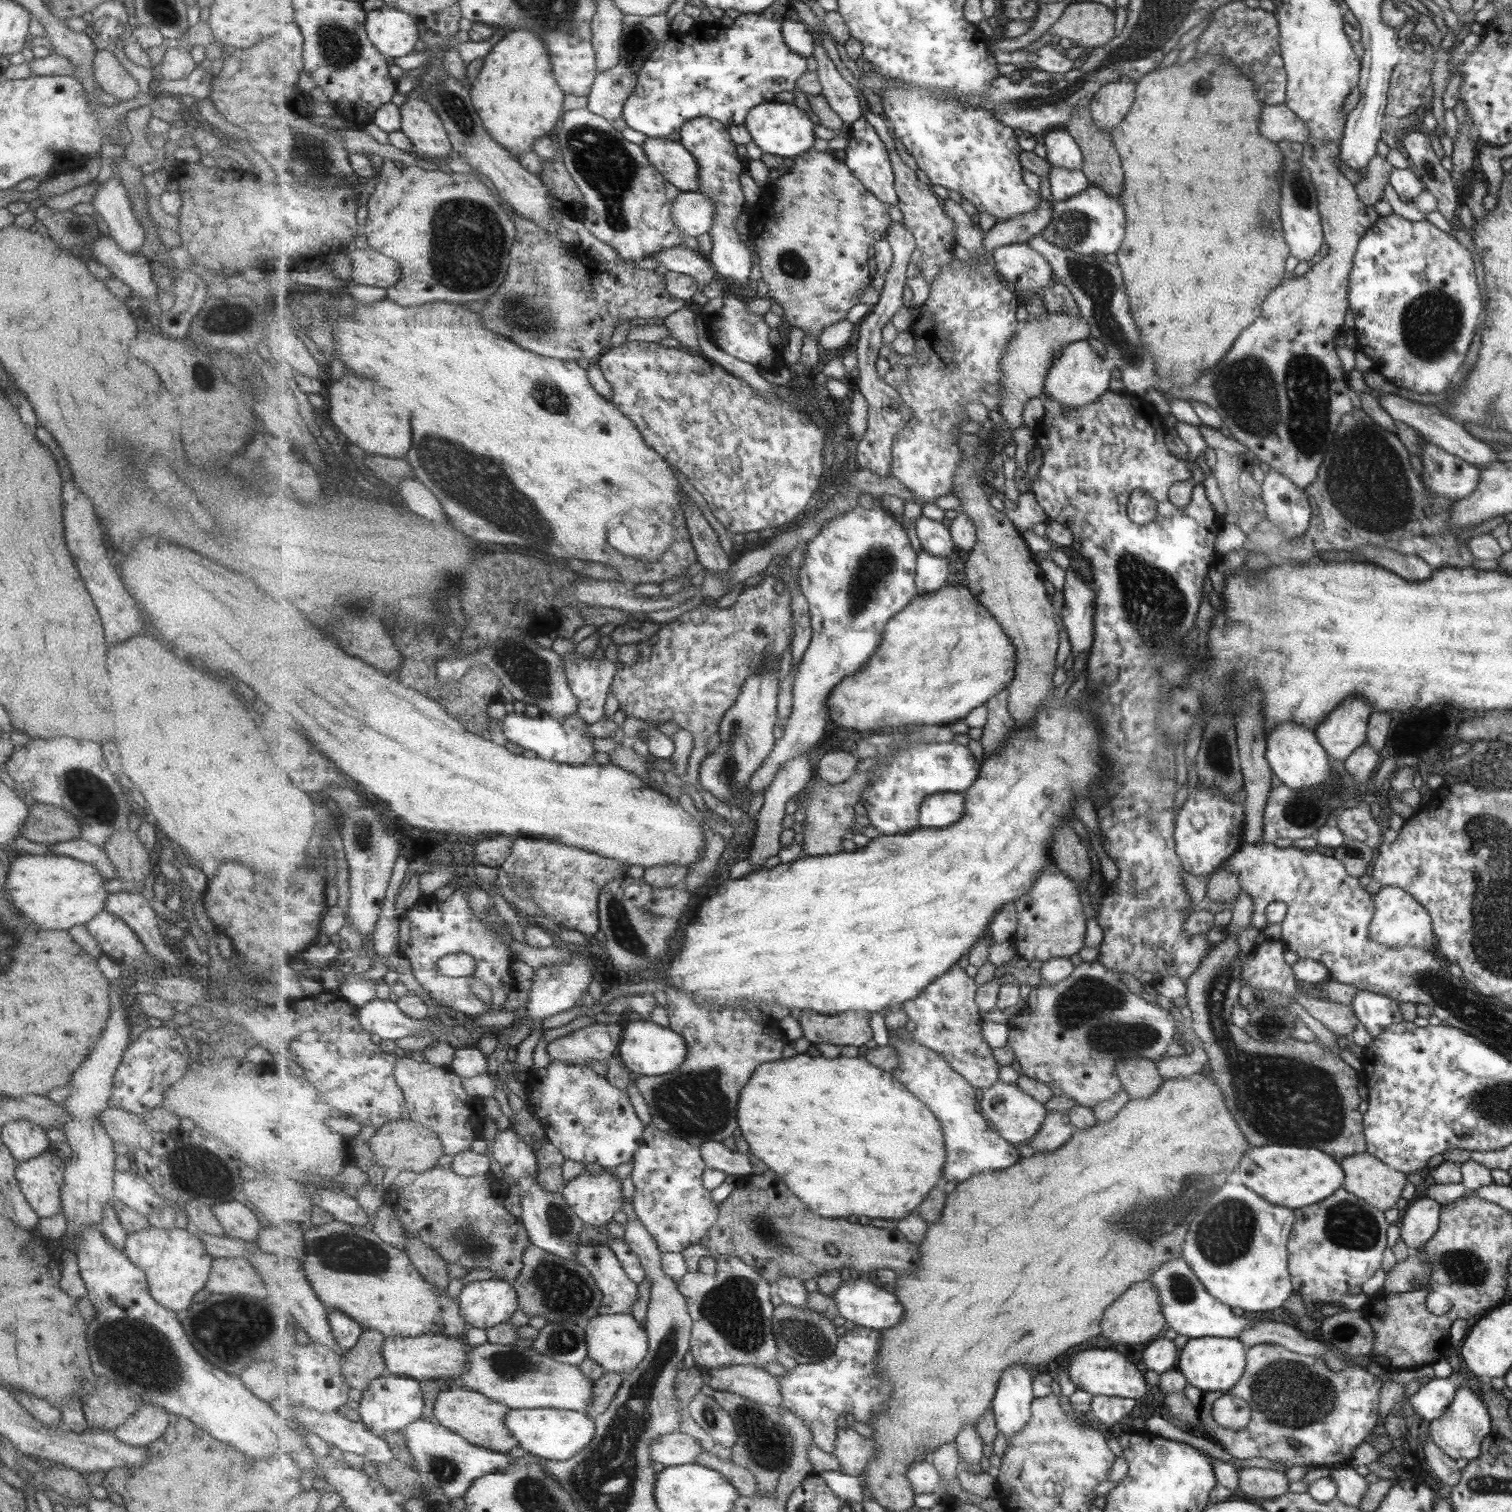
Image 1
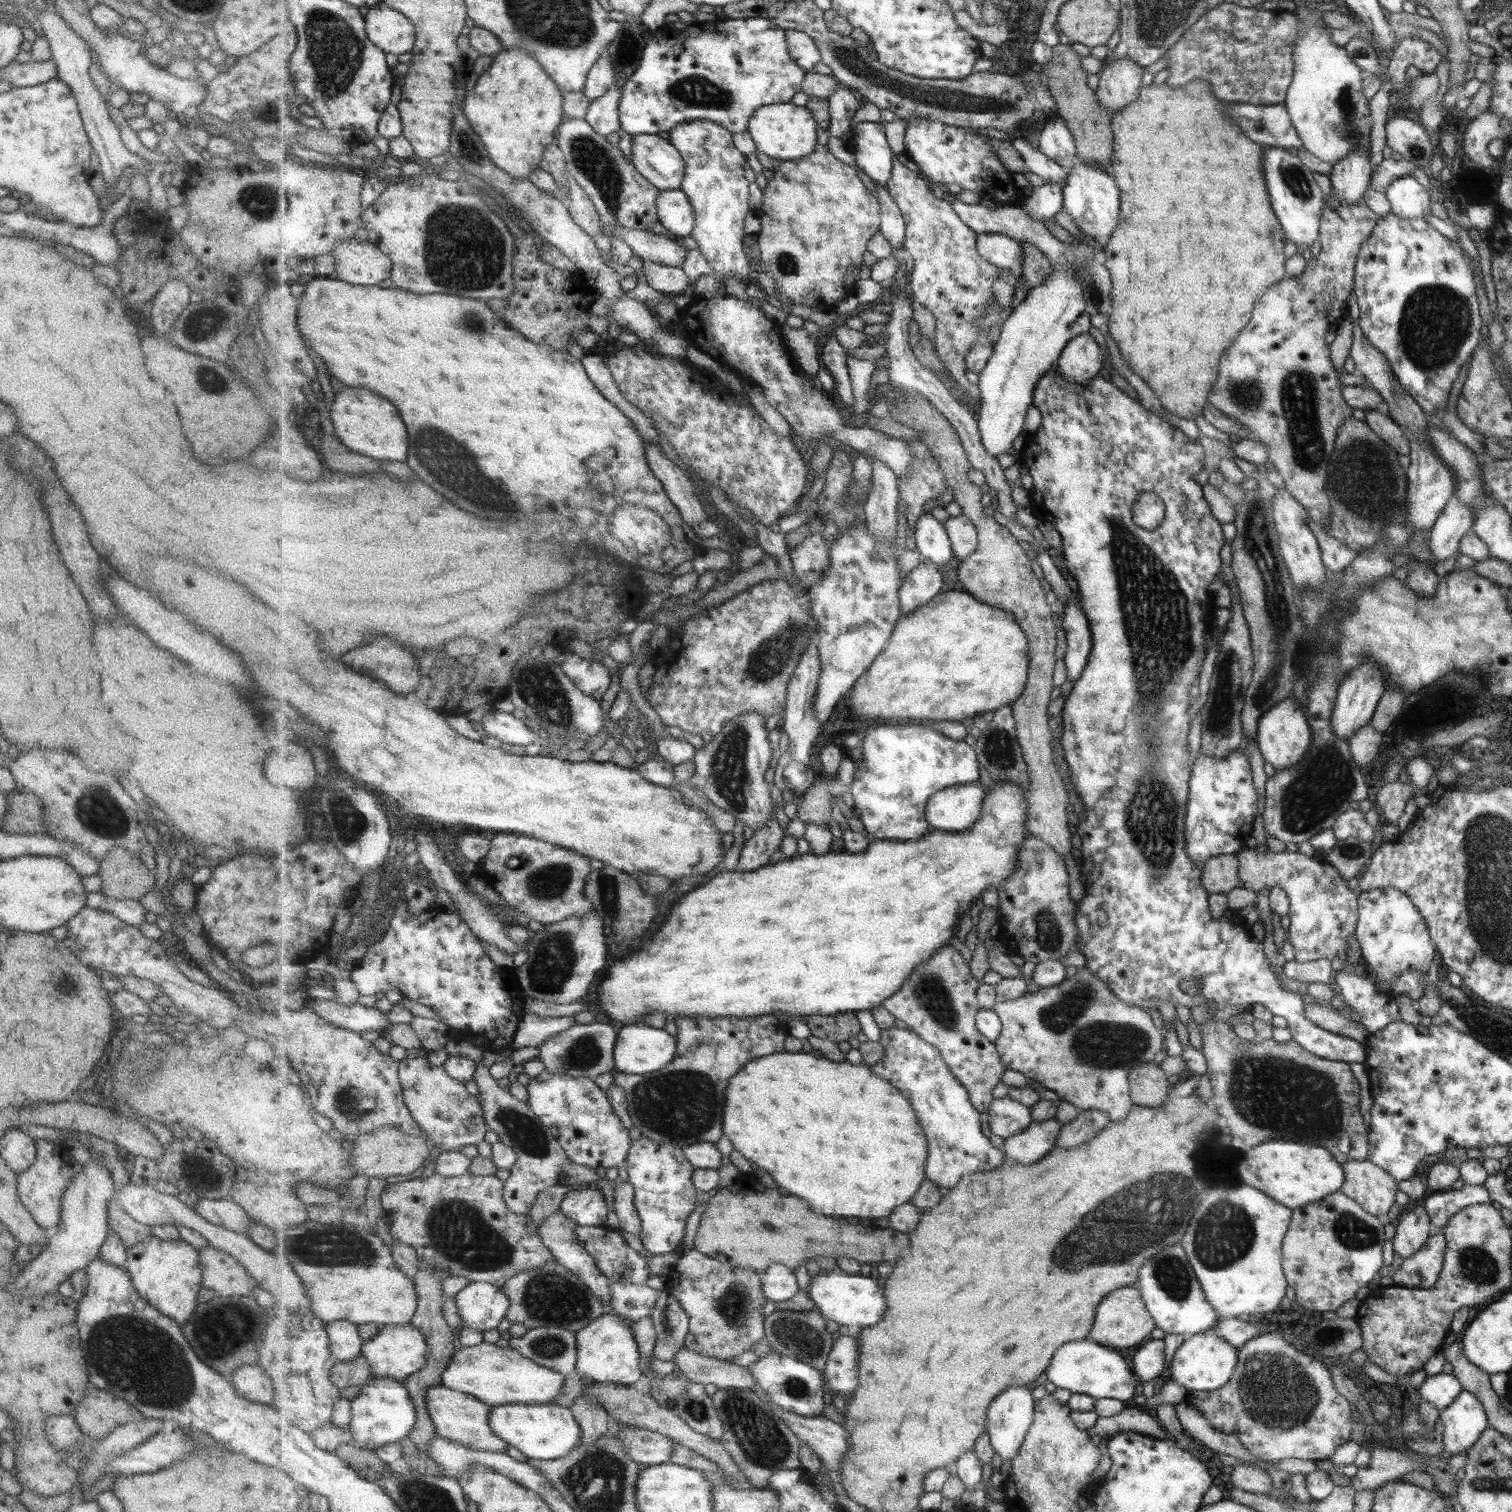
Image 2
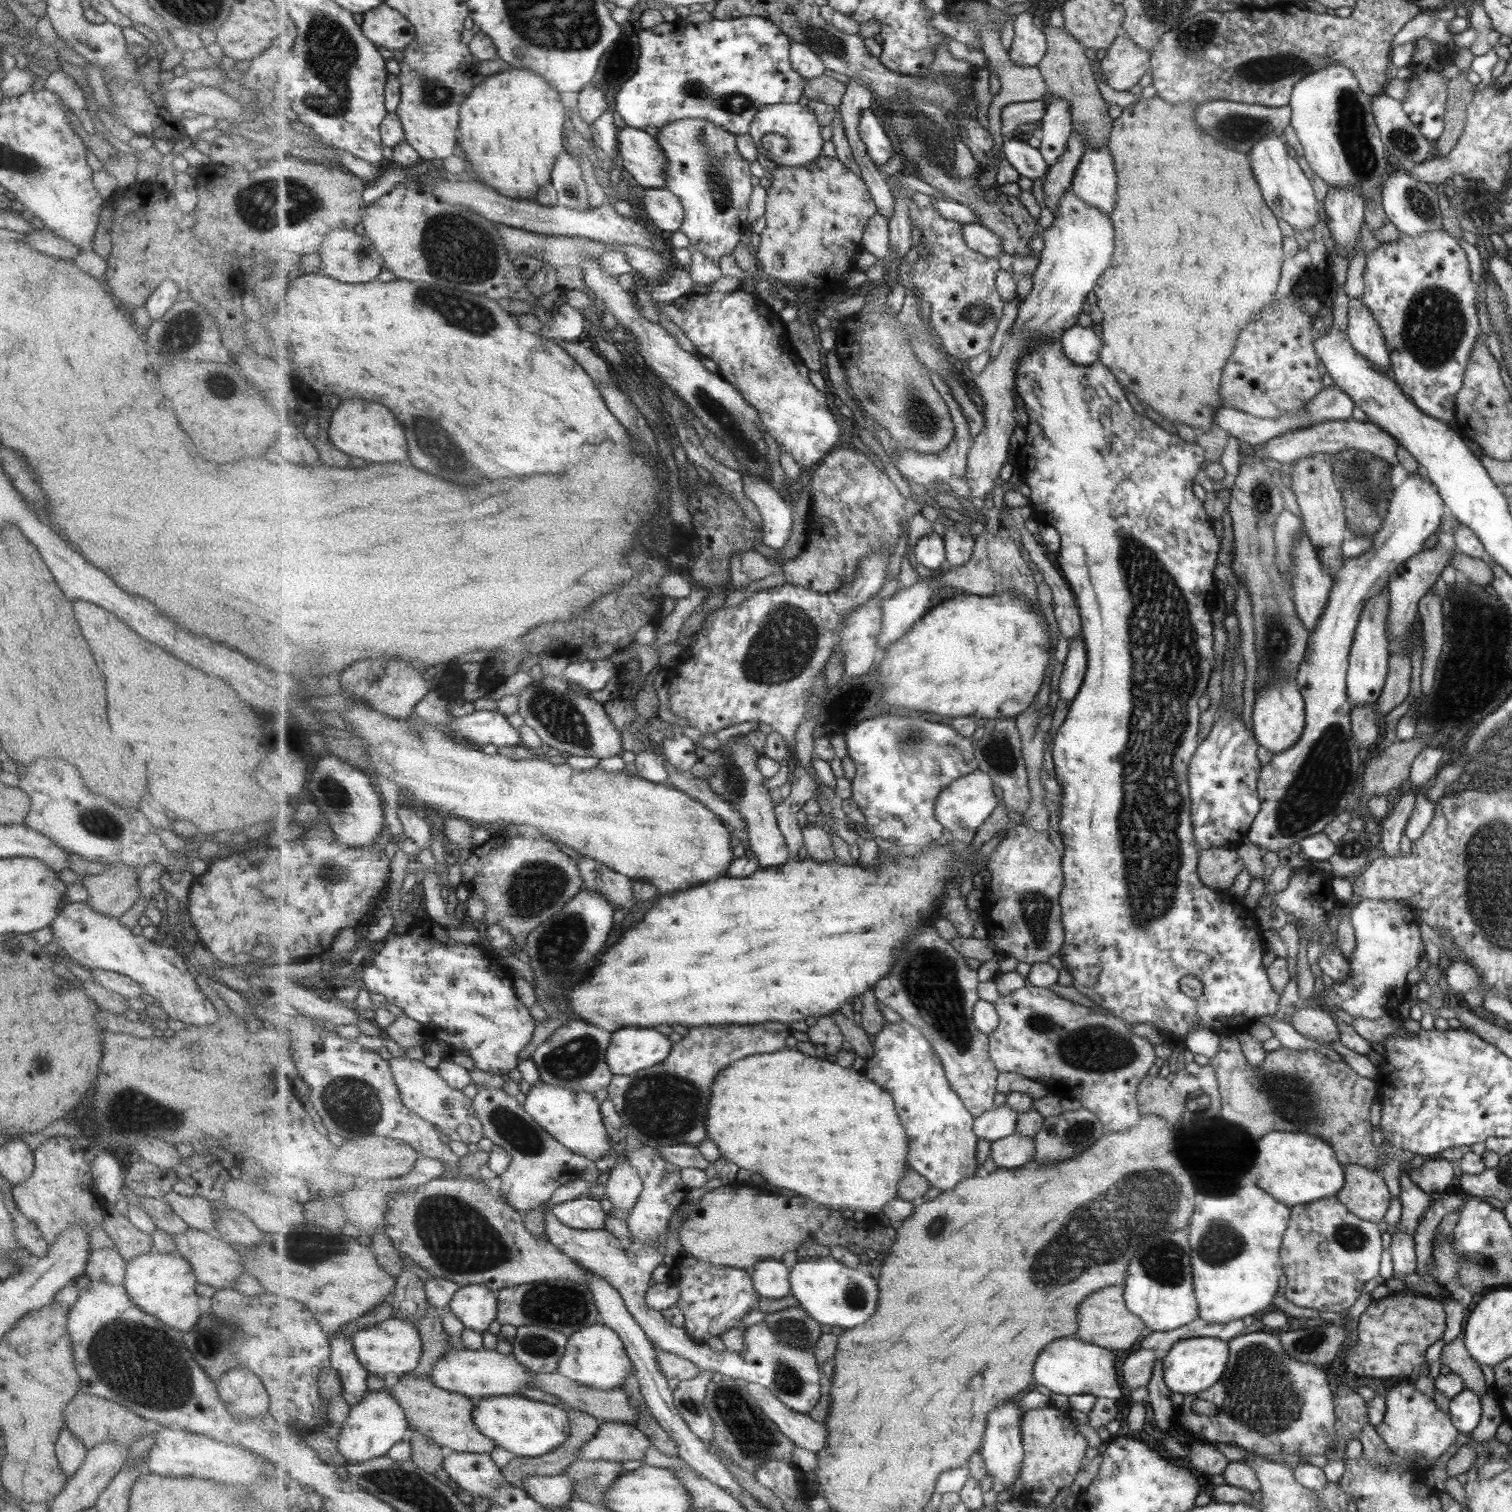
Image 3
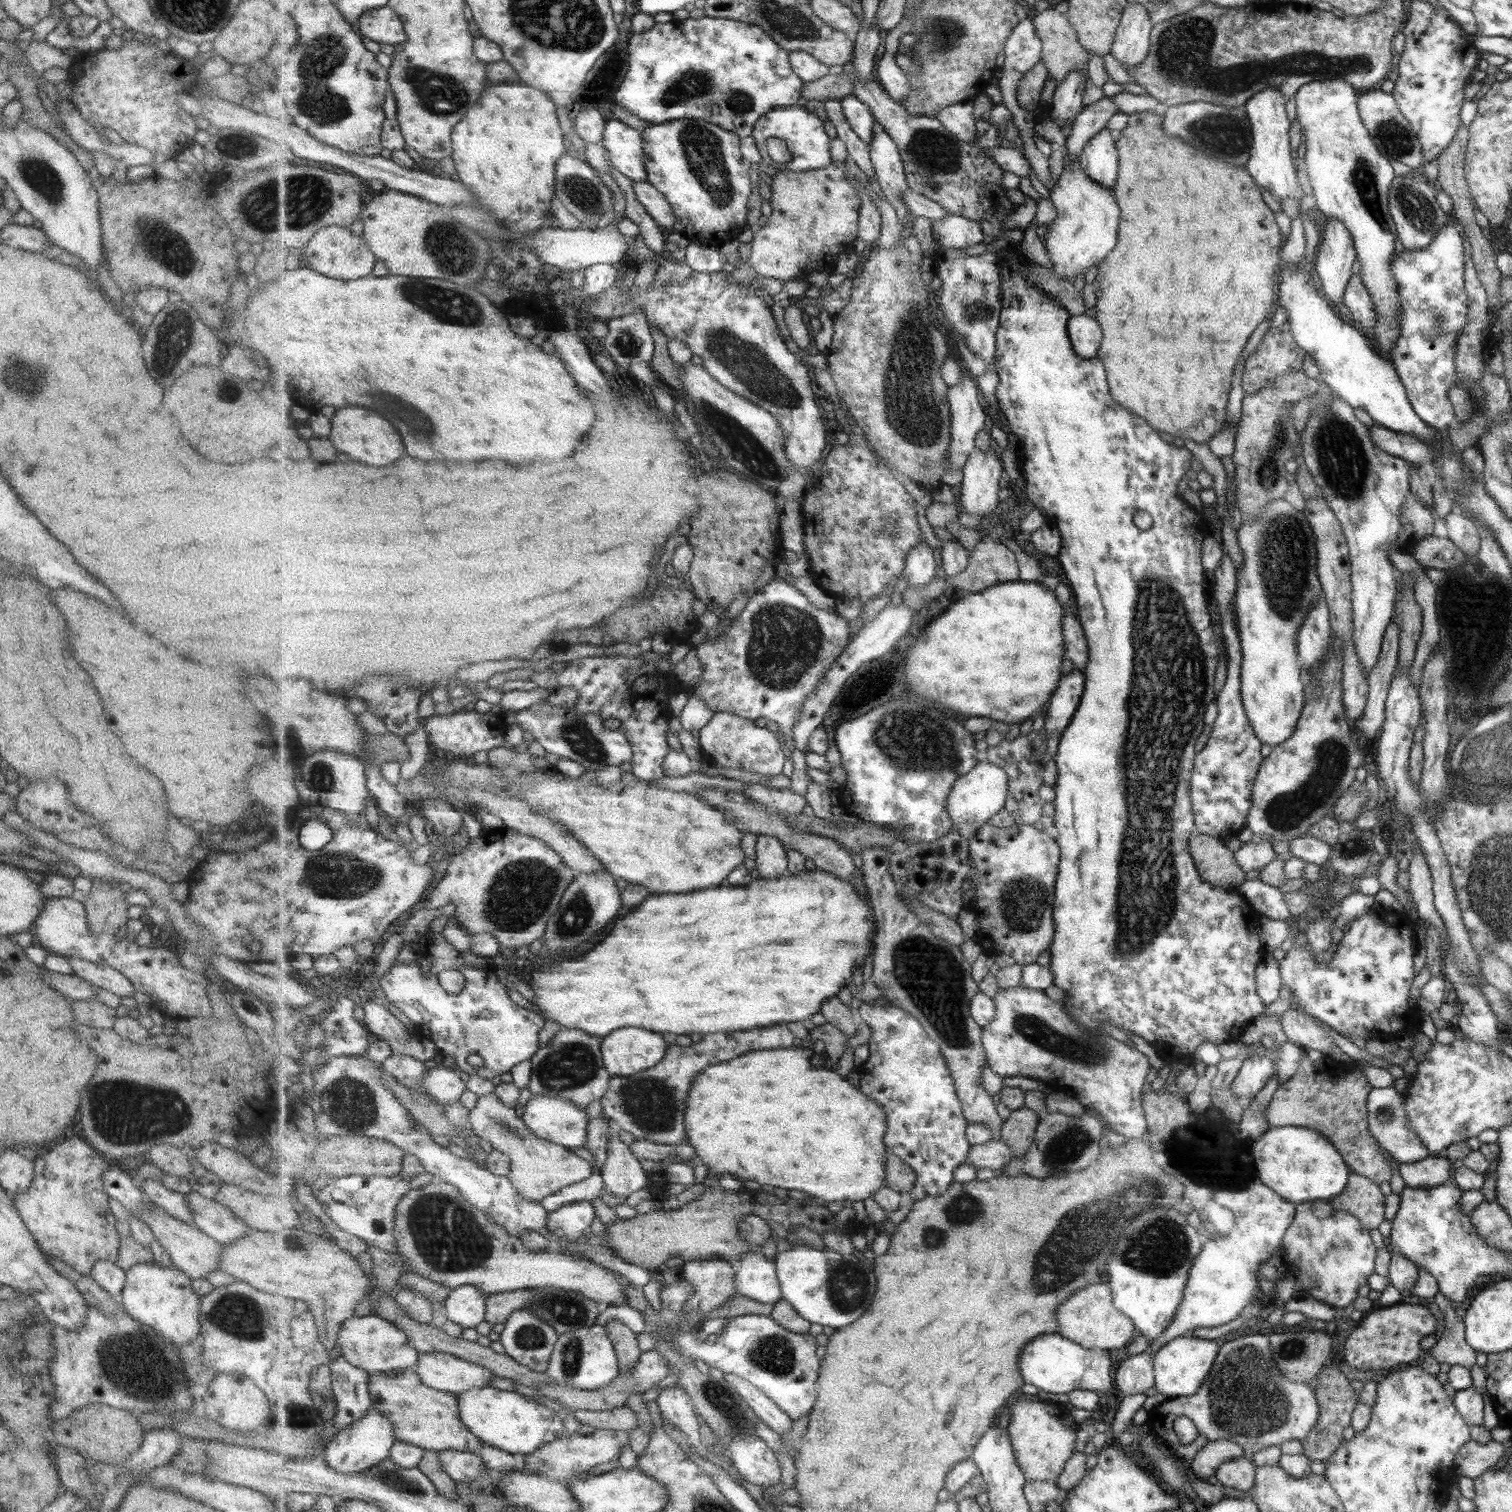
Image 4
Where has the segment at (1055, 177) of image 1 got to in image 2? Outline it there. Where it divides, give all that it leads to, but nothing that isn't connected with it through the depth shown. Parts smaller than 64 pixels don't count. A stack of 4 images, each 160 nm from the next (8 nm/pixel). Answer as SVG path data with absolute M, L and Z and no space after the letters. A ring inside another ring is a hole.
M1021 133L1015 140L1015 148L1025 160L1028 171L1035 173L1045 183L1066 185L1069 170L1049 158L1040 148L1033 148Z

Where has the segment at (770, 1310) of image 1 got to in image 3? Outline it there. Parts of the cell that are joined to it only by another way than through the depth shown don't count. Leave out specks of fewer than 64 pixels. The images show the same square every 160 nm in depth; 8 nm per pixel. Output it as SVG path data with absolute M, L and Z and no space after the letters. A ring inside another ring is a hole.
M684 1256L677 1264L681 1290L678 1306L685 1313L686 1331L693 1341L706 1343L709 1338L719 1337L731 1328L745 1329L741 1318L757 1310L757 1302L761 1300L750 1270L711 1264L693 1256Z

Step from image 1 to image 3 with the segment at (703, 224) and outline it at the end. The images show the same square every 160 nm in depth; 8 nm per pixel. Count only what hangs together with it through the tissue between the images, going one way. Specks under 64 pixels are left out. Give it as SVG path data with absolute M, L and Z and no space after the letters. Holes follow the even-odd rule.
M666 188L644 189L641 196L648 218L667 235L677 232L685 222L685 210L677 194Z

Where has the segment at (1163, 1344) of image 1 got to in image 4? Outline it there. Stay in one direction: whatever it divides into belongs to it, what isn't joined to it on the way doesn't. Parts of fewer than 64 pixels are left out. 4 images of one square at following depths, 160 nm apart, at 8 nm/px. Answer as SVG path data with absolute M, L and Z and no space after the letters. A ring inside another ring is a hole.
M1149 1350L1128 1356L1116 1369L1116 1385L1123 1395L1145 1394L1154 1385L1152 1353Z

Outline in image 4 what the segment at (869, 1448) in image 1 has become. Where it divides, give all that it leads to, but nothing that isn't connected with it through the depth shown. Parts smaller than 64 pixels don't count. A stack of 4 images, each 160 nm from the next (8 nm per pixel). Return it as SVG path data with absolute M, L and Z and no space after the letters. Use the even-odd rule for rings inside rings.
M731 1375L728 1379L733 1383L737 1392L754 1408L755 1414L770 1429L778 1435L791 1432L793 1419L777 1406L760 1388L752 1382L745 1380L742 1376Z

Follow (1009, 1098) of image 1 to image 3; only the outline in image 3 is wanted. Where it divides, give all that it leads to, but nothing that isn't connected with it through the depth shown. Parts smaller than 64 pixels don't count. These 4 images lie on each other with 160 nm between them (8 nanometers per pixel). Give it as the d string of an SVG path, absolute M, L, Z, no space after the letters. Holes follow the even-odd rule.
M1009 1105L995 1106L975 1118L974 1131L978 1138L990 1143L1004 1139L1016 1132L1019 1112Z

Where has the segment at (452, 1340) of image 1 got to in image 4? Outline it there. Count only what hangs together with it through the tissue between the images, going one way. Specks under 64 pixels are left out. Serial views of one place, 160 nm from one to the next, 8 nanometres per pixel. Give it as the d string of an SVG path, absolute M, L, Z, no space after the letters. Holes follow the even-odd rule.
M375 1314L363 1317L355 1315L347 1320L339 1331L337 1344L340 1354L347 1362L372 1375L393 1373L397 1368L415 1369L420 1359L420 1352L409 1342L405 1332L396 1324Z

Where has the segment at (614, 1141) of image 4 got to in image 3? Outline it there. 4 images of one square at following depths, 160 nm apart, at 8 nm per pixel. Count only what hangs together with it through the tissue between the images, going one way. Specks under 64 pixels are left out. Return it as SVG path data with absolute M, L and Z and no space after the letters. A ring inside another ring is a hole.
M626 1156L623 1164L616 1164L609 1171L611 1176L606 1185L605 1195L616 1211L627 1215L643 1193L643 1180L639 1178L637 1168L629 1162Z

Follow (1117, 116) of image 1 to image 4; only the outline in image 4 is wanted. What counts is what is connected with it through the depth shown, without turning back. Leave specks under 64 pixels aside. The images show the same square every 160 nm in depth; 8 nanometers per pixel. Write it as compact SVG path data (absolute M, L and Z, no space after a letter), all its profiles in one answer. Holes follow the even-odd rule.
M1125 3L1109 52L1121 62L1124 70L1139 64L1147 55L1152 25L1148 10L1143 5Z

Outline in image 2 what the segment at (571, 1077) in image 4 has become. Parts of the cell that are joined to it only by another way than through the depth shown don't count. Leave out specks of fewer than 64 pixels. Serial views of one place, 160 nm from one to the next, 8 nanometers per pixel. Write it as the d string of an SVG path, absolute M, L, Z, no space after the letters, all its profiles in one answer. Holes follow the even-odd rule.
M594 1022L590 1024L576 1024L551 1037L546 1043L541 1045L539 1056L544 1061L546 1070L553 1074L568 1074L573 1078L591 1078L595 1080L601 1074L615 1071L616 1064L614 1050L618 1039L618 1033L613 1030L613 1025L609 1023Z

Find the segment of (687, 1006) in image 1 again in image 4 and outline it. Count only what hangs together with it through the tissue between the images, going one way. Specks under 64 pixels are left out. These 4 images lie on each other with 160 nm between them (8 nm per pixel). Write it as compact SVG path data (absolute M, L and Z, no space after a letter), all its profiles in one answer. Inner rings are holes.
M787 1023L771 1025L771 1028L749 1030L749 1032L715 1032L707 1034L699 1044L689 1048L669 1046L664 1059L656 1067L631 1076L613 1076L607 1094L600 1100L603 1113L613 1119L619 1128L630 1132L636 1139L650 1140L657 1144L676 1146L688 1140L685 1130L685 1100L693 1078L707 1066L723 1060L733 1060L753 1050L793 1048L798 1040L787 1028Z

